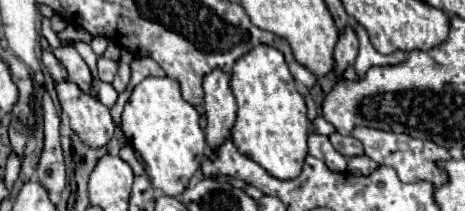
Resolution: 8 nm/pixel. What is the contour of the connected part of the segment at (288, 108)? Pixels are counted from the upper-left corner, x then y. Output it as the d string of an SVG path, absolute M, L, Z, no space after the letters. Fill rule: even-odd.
M260 44L242 56L232 68L232 90L238 102L238 116L232 128L232 142L236 148L258 162L268 174L280 180L296 178L302 172L308 154L308 118L306 104L296 90L284 56L280 50Z

